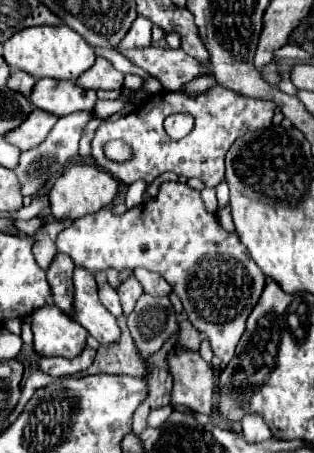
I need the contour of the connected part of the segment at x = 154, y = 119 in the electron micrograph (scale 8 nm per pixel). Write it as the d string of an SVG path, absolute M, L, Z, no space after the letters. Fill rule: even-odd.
M215 85L199 95L185 95L183 91L161 91L149 95L141 105L117 121L105 121L93 137L91 157L97 167L125 185L139 179L151 185L161 173L173 171L179 177L199 177L205 187L217 187L225 179L225 151L233 145L235 139L245 135L245 131L269 127L273 111L275 103L263 99L245 99L243 95L237 95L235 91L229 91L221 85ZM173 113L189 113L195 119L193 131L179 141L173 141L163 129L165 117ZM111 139L123 139L129 143L133 147L133 159L123 165L105 159L103 145Z

